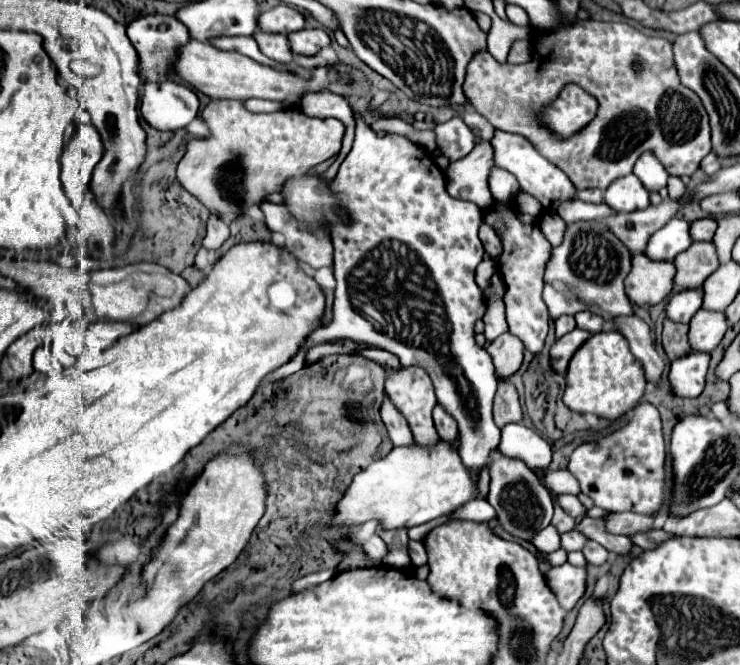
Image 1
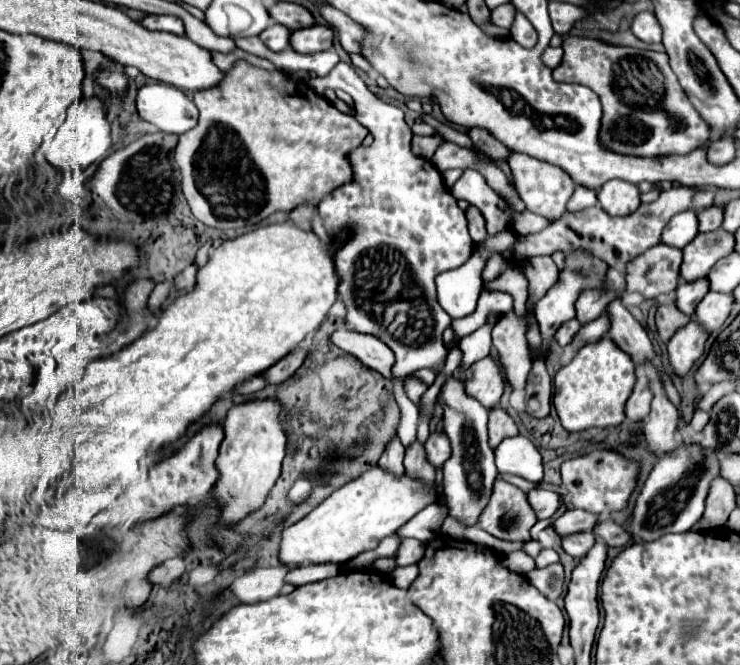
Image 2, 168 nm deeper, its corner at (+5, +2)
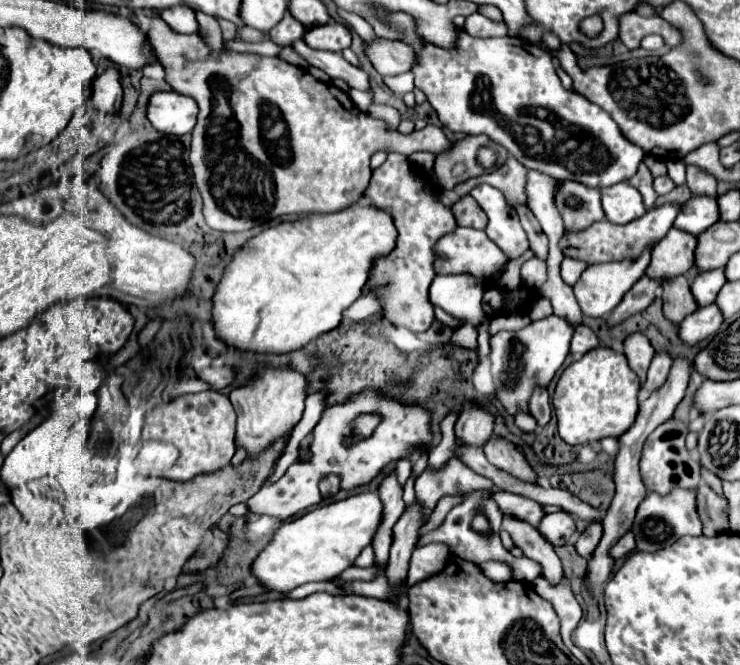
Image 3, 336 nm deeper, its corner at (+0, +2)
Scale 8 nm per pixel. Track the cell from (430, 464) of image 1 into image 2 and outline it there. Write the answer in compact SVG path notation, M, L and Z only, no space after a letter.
M379 467L369 469L361 477L343 485L331 493L323 503L319 503L311 513L307 513L297 523L283 529L279 561L287 567L317 565L317 563L347 563L363 551L375 549L379 541L393 535L401 525L405 525L423 507L437 501L435 485L429 489L407 475L395 477Z

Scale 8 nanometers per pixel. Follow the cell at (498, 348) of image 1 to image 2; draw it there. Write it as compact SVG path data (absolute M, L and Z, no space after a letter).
M485 357L465 371L465 393L489 411L499 407L503 385L503 375L499 373L499 365L495 365L493 357Z

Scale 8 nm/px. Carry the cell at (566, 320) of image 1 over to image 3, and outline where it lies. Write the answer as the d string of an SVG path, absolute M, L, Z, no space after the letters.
M578 325L576 331L574 331L574 337L572 337L570 353L574 353L574 355L584 355L584 353L588 353L590 349L598 347L598 343L600 343L600 341L598 341L596 333L594 333L590 327Z

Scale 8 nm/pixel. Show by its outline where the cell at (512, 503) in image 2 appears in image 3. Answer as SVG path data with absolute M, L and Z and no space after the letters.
M504 515L502 521L504 521L502 529L510 533L514 545L520 547L526 557L530 557L542 565L542 575L550 583L558 583L564 577L564 571L562 571L560 559L554 553L552 545L548 545L548 541L544 541L544 535L540 535L540 531L534 525L528 525L528 523L520 521L518 517Z

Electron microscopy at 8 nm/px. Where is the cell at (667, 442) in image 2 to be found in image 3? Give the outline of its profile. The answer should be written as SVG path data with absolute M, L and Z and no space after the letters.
M668 419L660 427L652 431L652 435L646 439L642 459L640 459L640 473L642 477L648 477L646 485L660 493L666 495L674 487L698 487L700 485L700 467L696 461L692 461L688 449L686 449L686 439L688 427L676 419Z

